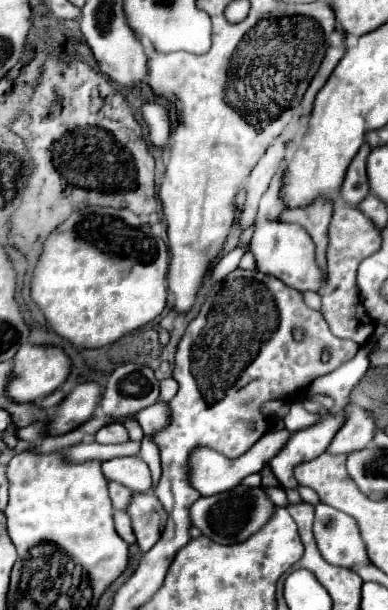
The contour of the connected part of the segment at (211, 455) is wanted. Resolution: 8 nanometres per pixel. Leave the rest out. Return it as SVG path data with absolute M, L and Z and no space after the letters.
M278 430L278 432L268 432L264 434L246 454L242 454L240 458L236 460L230 460L214 450L208 450L208 448L198 448L192 456L190 456L190 482L192 486L202 494L202 496L214 496L214 494L220 494L220 492L226 492L226 490L232 490L234 486L238 486L242 482L242 478L246 478L248 474L254 474L254 472L260 472L260 468L270 462L270 458L286 444L290 432L288 430Z

